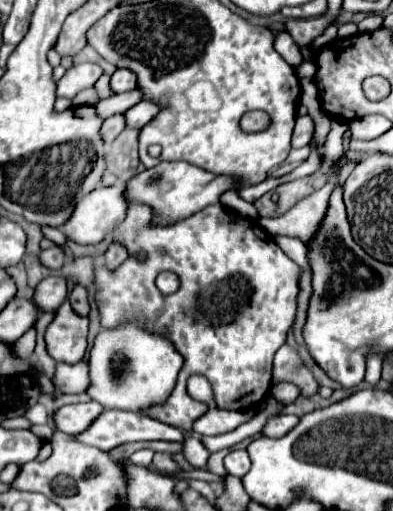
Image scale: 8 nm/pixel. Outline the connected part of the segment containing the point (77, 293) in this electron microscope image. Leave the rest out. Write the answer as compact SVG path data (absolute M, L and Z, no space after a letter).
M74 287L72 293L68 295L68 301L70 301L72 309L76 311L76 315L80 315L80 317L88 315L90 305L88 305L88 297L86 297L86 289L84 287Z

